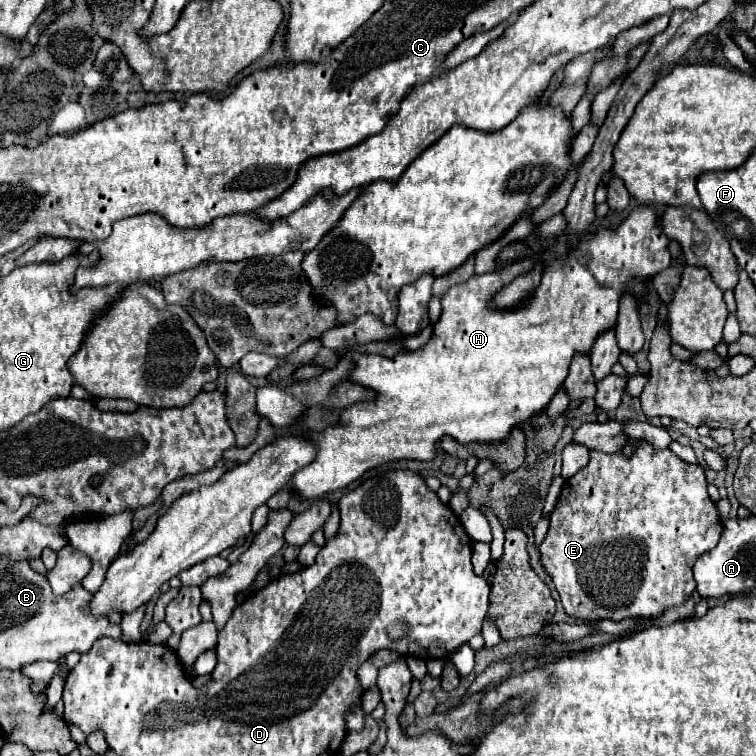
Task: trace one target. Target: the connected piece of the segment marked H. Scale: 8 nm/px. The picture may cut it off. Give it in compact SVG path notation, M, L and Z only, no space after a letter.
M639 207L621 223L617 231L601 229L595 237L583 237L579 247L571 251L565 261L551 261L543 271L539 289L525 305L521 305L521 309L491 311L487 303L493 299L499 287L511 283L511 279L531 269L531 261L515 263L507 269L495 269L489 275L473 275L467 283L455 285L443 295L443 315L435 323L433 339L425 347L417 351L401 351L393 359L381 355L357 355L357 369L351 373L351 379L375 389L379 397L377 401L361 401L343 409L338 425L328 426L321 433L296 426L297 417L303 413L303 407L297 399L283 393L275 385L257 389L259 415L267 417L277 430L311 439L319 449L311 467L297 471L289 485L305 499L321 497L327 491L347 487L367 469L379 467L387 461L431 461L435 457L435 441L439 441L443 435L451 435L459 443L507 439L511 427L519 425L549 405L551 397L567 377L571 357L577 351L589 353L597 335L615 327L621 293L629 289L635 293L635 297L641 297L645 291L643 279L653 277L671 265L667 245L669 239L655 223L655 211L651 207Z

